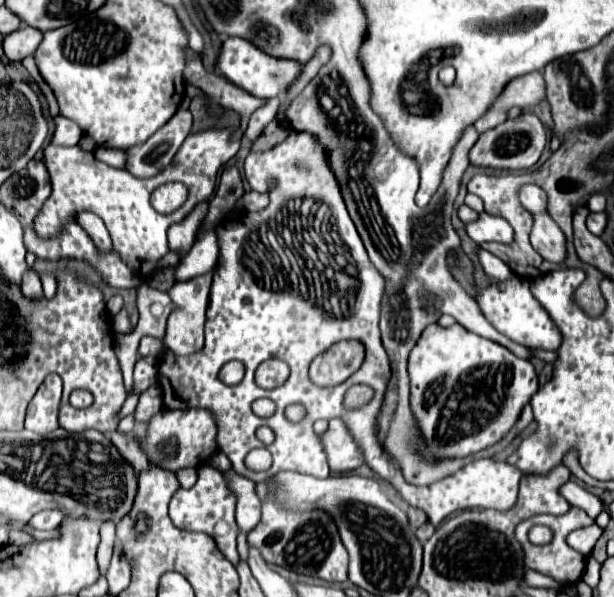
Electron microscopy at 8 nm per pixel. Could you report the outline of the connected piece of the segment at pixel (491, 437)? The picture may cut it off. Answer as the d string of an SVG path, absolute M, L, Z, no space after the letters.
M438 324L428 326L410 352L408 372L412 388L410 404L426 438L426 452L434 458L468 456L492 446L512 428L512 424L520 416L520 410L538 390L538 376L528 360L514 356L510 350L492 340L468 332L460 324L454 324L450 328L442 328Z

